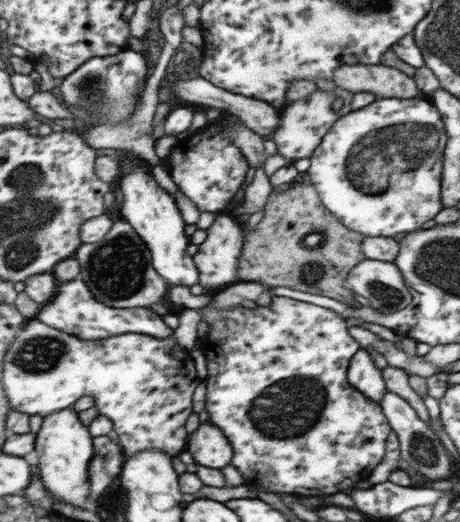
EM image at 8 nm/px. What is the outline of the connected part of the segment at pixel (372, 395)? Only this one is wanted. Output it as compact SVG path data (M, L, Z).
M359 349L359 352L354 354L346 377L350 385L367 400L377 404L382 401L385 394L383 377L381 377L381 371L373 365L373 359L367 351Z

